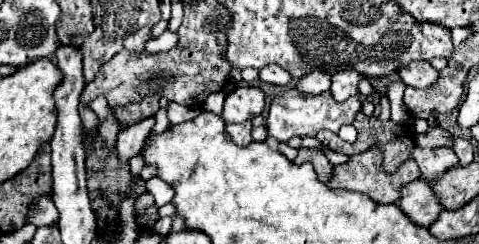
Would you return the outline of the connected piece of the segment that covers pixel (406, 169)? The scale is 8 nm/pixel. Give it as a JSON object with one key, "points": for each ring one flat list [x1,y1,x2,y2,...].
{"points":[[374,147,374,149,368,149,364,153,358,153,354,157,350,157,350,161,346,165,336,167,334,181,330,181,328,187,330,189,346,189,346,191,364,193,372,201,386,205,386,203,400,201,400,189,404,185,408,185,410,181,416,181,416,179,420,179,420,169,418,169,416,161,404,161,394,173,386,173,382,169,382,151,378,147]]}

